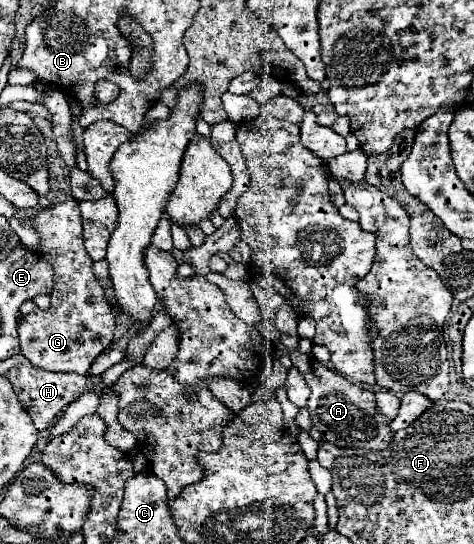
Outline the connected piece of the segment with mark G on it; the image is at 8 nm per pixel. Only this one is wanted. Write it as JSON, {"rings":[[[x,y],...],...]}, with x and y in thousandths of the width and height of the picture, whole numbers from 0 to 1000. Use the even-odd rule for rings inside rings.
{"rings":[[[143,364],[63,401],[84,434],[84,463],[114,493],[114,533],[101,570],[59,577],[38,603],[42,651],[72,673],[105,684],[186,688],[190,669],[232,636],[241,618],[241,577],[219,548],[211,518],[194,504],[194,478],[173,449],[173,401],[165,368]]]}

